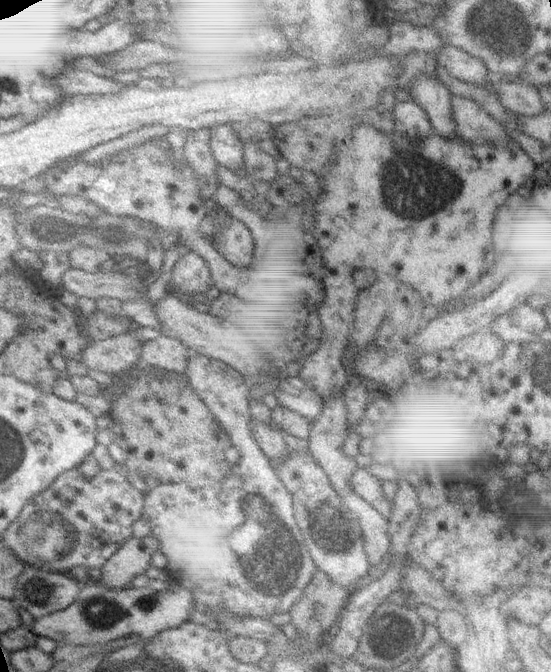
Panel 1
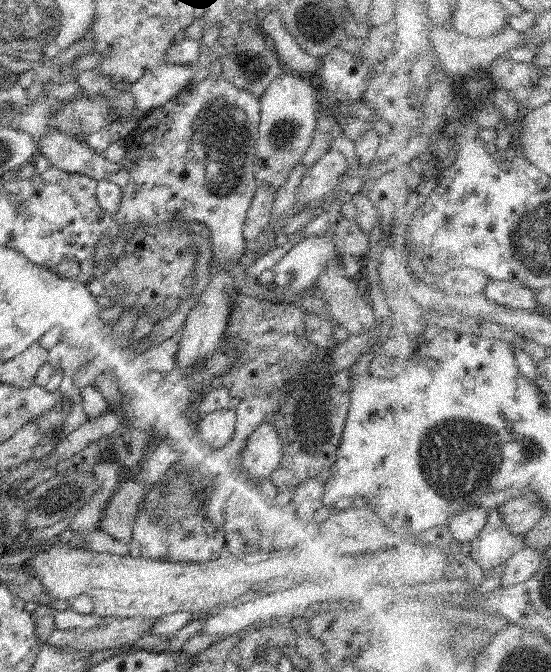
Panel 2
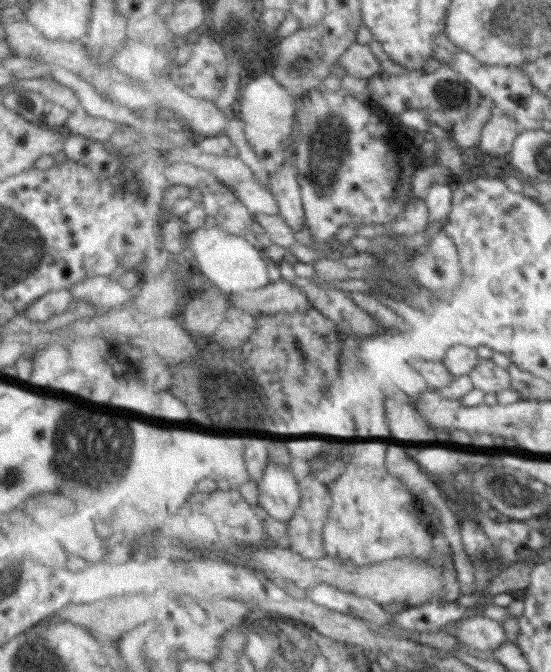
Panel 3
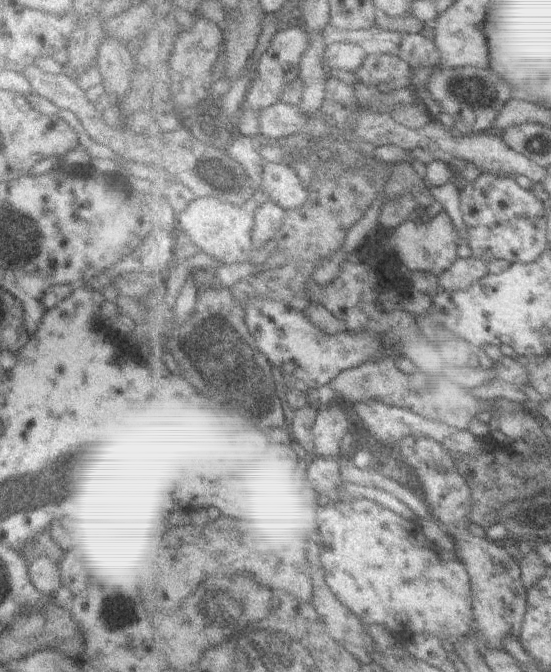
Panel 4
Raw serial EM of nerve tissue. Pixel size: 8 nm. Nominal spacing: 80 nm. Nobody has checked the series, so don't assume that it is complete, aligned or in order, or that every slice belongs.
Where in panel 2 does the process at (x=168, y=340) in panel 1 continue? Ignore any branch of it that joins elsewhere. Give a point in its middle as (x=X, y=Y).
(x=161, y=359)

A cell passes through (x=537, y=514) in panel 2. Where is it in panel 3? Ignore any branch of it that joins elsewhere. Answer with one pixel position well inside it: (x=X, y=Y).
(x=43, y=509)

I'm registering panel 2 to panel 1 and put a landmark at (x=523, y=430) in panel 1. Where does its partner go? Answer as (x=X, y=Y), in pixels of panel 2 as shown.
(x=496, y=187)

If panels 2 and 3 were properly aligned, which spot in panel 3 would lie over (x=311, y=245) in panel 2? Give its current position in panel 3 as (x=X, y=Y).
(x=239, y=252)

